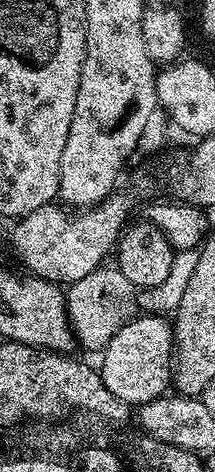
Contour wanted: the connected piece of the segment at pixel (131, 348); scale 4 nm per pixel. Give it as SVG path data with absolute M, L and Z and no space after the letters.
M141 313L137 316L138 319L122 322L99 355L101 380L107 393L128 403L133 409L162 398L170 390L168 387L171 387L171 364L175 359L170 320L160 314Z

